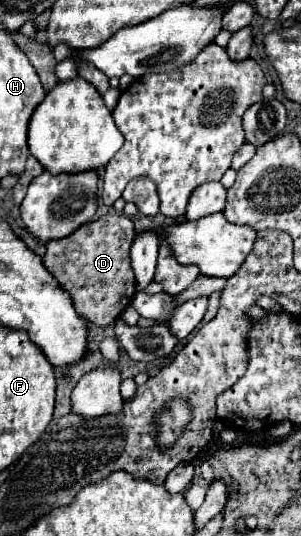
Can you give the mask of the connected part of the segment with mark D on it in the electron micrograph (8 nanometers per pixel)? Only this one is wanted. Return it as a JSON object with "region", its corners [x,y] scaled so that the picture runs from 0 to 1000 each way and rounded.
{"region":[[[349,399],[329,410],[289,414],[203,451],[150,459],[143,493],[229,541],[249,578],[322,608],[369,608],[395,586],[435,571],[449,552],[449,519],[429,493],[429,459],[449,425],[435,407],[409,399]]]}

